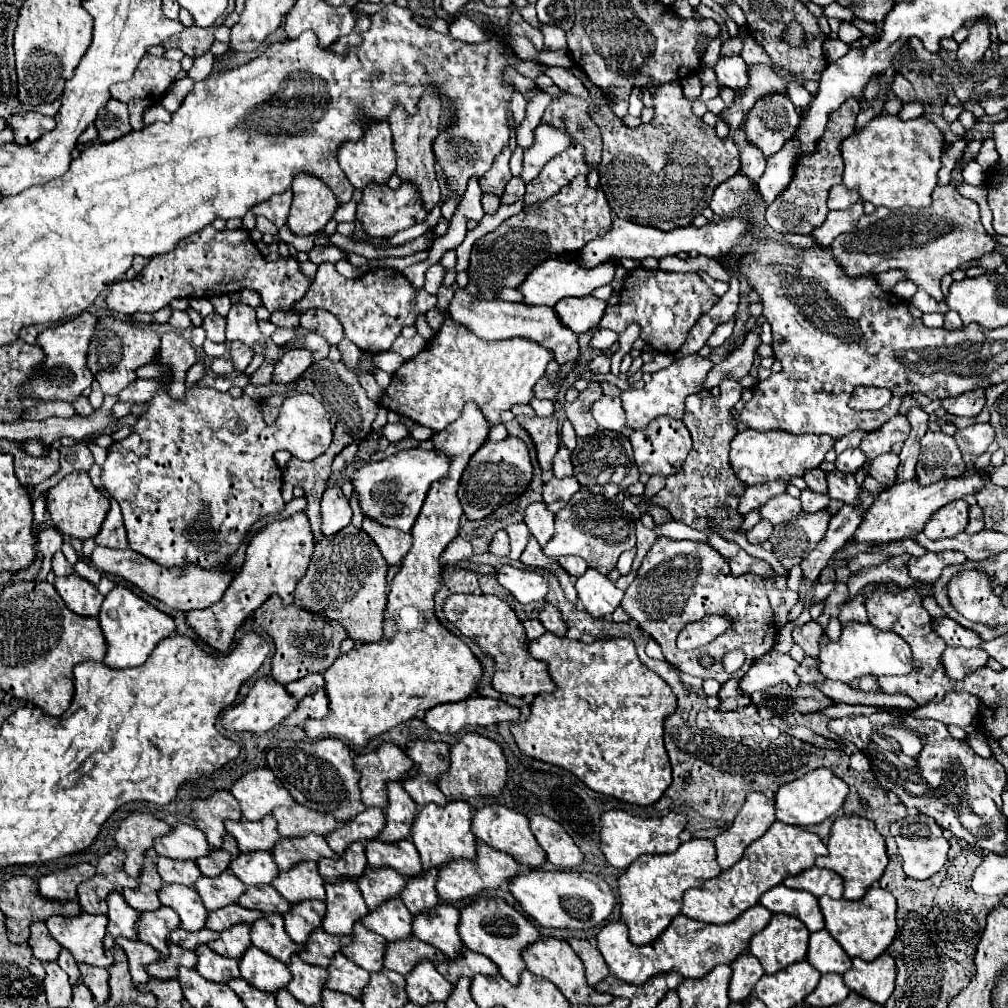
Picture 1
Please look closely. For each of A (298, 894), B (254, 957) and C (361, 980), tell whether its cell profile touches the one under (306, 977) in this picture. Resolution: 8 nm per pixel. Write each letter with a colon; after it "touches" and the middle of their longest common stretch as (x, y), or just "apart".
A: apart
B: touches (291, 976)
C: touches (327, 978)

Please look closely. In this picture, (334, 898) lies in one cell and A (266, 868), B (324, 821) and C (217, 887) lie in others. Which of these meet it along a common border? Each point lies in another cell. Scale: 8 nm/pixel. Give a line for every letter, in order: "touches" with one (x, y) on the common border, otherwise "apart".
A: apart
B: apart
C: apart

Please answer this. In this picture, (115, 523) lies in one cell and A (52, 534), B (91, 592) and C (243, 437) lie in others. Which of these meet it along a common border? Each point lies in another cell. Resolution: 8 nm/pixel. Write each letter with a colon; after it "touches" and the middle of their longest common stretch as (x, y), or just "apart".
A: apart
B: apart
C: touches (122, 519)

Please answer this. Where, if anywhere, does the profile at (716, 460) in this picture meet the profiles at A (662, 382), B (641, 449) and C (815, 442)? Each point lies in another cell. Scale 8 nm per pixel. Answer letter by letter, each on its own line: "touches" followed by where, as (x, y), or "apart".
A: touches (684, 402)
B: touches (688, 451)
C: touches (730, 465)

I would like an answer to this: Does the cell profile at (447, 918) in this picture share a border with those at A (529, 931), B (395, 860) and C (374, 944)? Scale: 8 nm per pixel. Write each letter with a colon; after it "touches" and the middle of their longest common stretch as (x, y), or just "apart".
A: touches (458, 930)
B: apart
C: apart

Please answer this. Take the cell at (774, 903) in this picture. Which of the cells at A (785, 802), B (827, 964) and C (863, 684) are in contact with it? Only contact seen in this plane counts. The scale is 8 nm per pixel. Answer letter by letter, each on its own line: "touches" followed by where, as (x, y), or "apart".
A: apart
B: touches (817, 930)
C: apart

